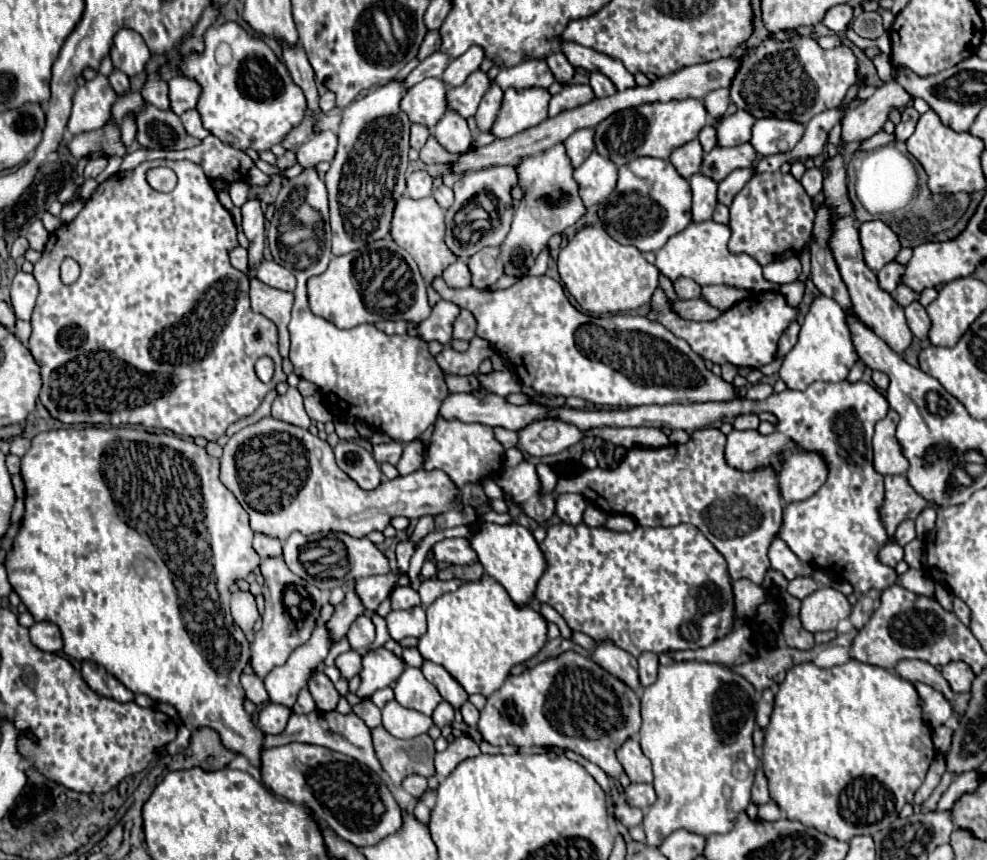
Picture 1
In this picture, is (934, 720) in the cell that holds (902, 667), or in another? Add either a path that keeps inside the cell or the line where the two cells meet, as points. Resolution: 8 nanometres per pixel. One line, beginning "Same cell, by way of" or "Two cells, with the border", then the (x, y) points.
Two cells, with the border (914, 684), (920, 682), (933, 687), (935, 690), (943, 693), (944, 697), (953, 704)

